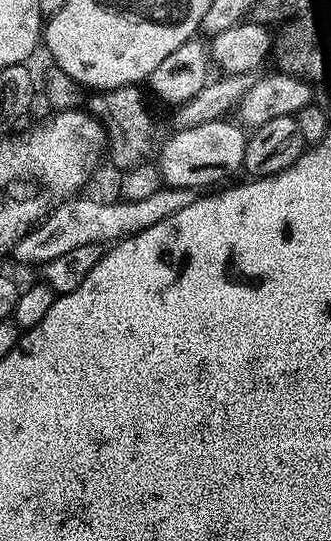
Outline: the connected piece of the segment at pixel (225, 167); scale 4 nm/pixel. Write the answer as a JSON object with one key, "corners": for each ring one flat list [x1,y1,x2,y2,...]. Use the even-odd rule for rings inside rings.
{"corners":[[218,120,215,122,197,124,195,127,174,130,170,138,161,146,161,151,155,157,162,183,175,188,191,188,200,191,201,186,213,188,224,183,228,174,242,169,245,161,246,131,240,125],[216,182,221,182,217,183],[214,185,214,186,213,186]]}

